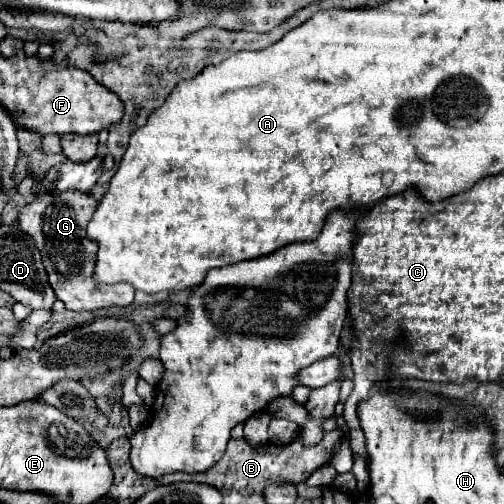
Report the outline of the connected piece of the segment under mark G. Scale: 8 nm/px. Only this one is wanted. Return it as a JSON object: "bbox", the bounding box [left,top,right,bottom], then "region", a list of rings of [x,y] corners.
{"bbox":[19,190,135,310],"region":[[[67,190],[67,192],[49,192],[41,198],[35,198],[19,214],[19,226],[23,232],[33,236],[49,284],[55,290],[57,298],[65,302],[67,310],[97,310],[105,306],[129,306],[133,302],[135,290],[129,284],[99,284],[93,282],[93,266],[97,246],[87,238],[87,222],[91,220],[97,202],[87,194]]]}

